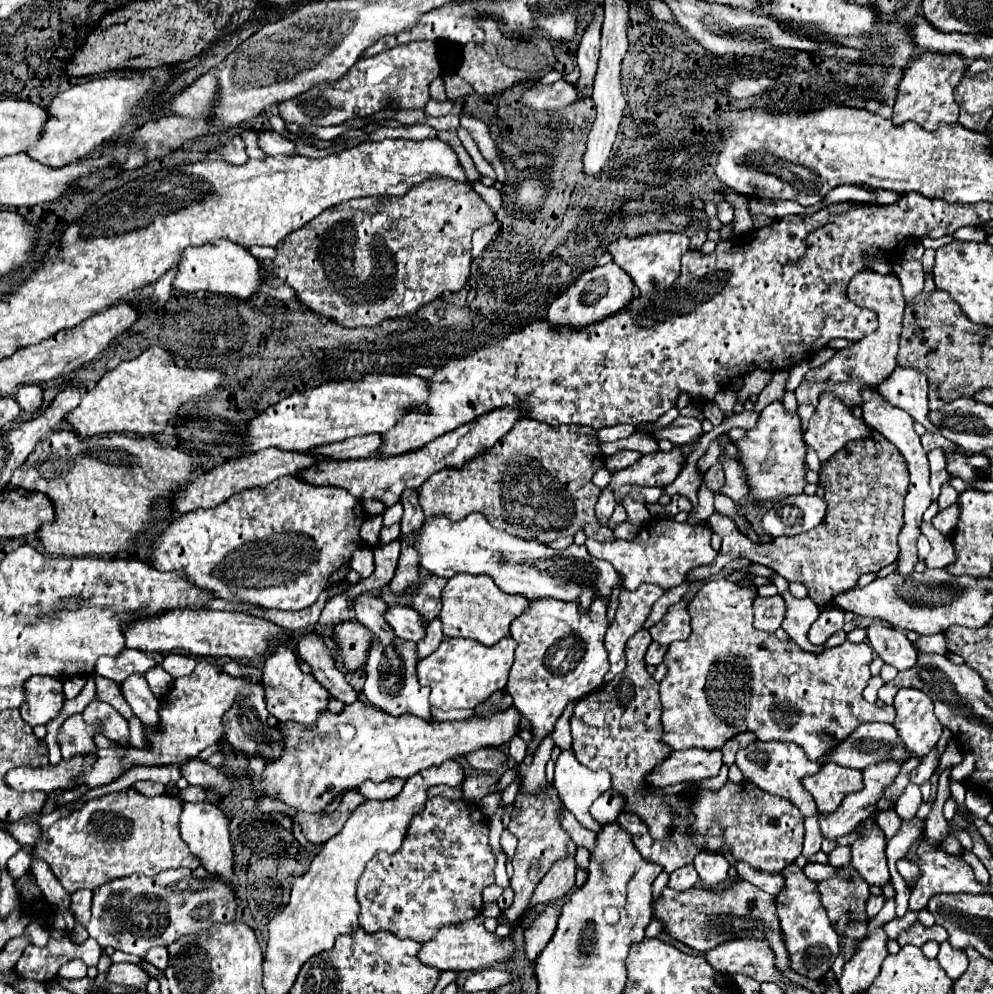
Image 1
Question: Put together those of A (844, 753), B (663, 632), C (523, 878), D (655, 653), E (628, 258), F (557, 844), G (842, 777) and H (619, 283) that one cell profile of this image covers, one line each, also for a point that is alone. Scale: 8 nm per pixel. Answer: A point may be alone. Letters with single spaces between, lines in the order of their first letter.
A
B
C F
D
E
G
H

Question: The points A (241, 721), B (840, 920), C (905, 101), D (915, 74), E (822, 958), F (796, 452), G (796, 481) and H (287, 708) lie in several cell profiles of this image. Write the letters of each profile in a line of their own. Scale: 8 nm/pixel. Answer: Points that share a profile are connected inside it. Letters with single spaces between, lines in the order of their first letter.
A
B
C D
E
F G
H

